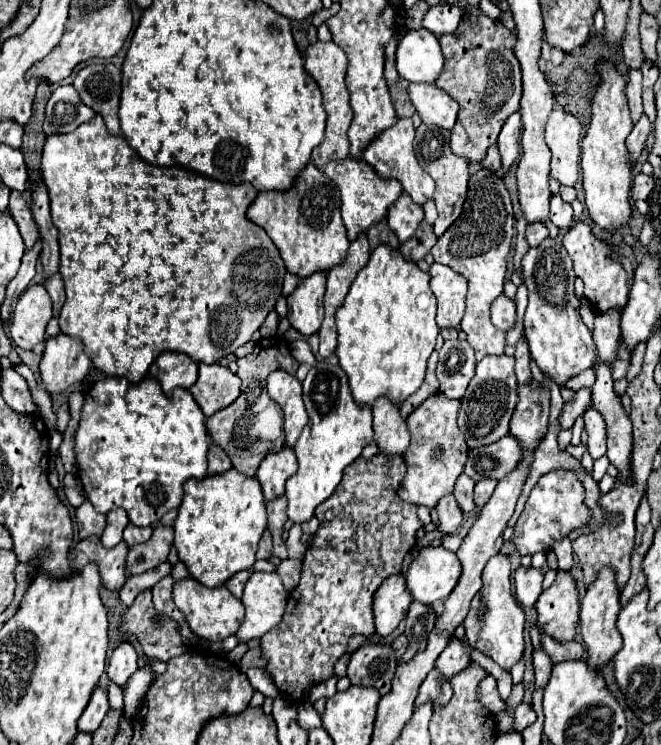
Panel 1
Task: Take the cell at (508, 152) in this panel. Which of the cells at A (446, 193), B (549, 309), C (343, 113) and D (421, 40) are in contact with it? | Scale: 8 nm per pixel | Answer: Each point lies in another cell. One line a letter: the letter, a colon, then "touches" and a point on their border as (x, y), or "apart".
A: apart
B: apart
C: apart
D: apart

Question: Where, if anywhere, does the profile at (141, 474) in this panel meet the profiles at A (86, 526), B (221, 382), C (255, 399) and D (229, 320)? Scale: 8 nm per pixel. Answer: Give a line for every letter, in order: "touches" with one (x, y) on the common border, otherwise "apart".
A: touches (95, 508)
B: touches (197, 403)
C: touches (206, 431)
D: touches (126, 379)

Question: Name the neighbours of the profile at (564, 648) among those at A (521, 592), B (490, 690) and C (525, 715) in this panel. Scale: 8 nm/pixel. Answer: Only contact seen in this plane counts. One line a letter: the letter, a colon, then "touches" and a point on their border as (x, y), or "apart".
A: apart
B: apart
C: apart

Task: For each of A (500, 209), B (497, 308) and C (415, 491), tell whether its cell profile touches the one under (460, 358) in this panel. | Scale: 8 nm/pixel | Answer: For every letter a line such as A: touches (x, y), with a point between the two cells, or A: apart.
A: touches (472, 348)
B: apart
C: touches (448, 397)

